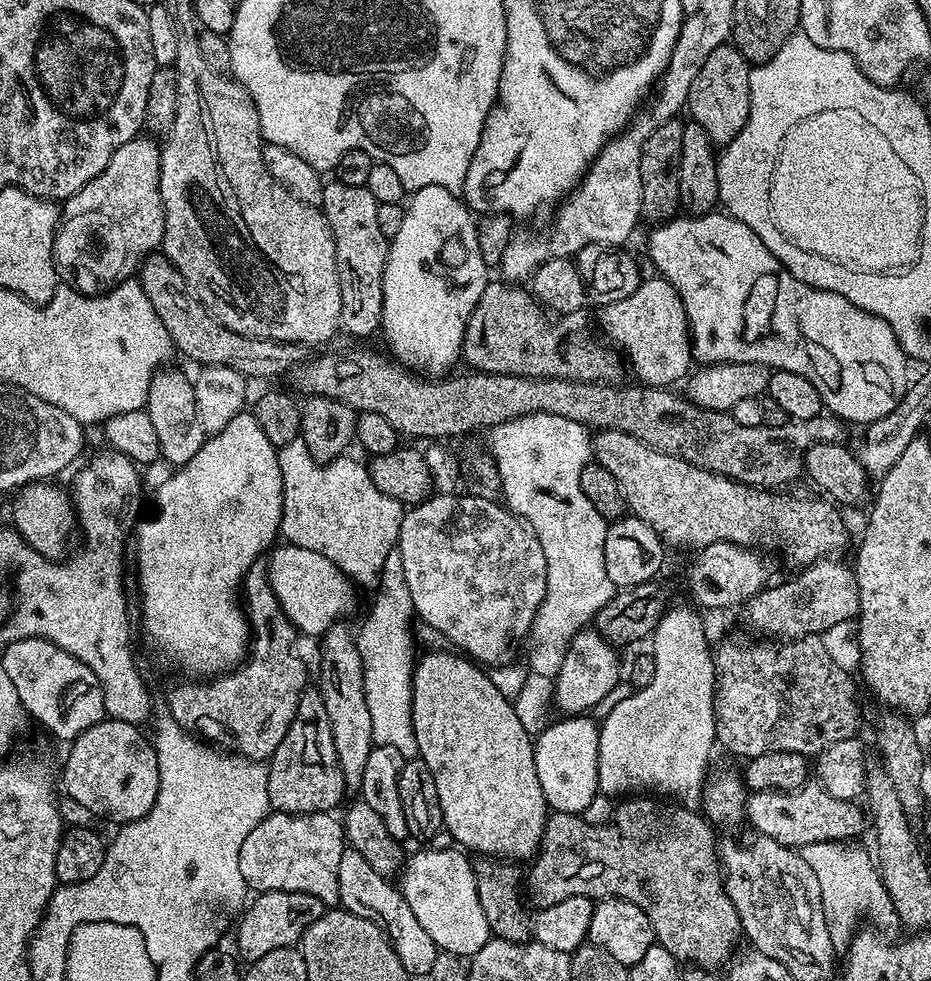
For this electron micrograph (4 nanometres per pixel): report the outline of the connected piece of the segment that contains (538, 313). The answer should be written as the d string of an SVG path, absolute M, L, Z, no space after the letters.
M490 282L486 290L482 290L482 298L478 298L478 306L468 319L464 346L462 349L463 363L468 363L469 369L489 376L525 376L531 380L573 380L574 382L594 382L595 384L620 384L626 376L626 364L621 353L615 347L603 348L592 337L588 329L588 320L583 311L572 312L569 316L552 319L546 315L531 291L522 289L512 282Z

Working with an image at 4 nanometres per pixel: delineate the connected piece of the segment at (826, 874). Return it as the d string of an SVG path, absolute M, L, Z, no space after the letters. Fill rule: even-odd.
M818 842L799 849L801 858L814 870L818 877L818 887L822 889L822 906L830 930L832 947L847 949L852 943L856 919L859 916L873 916L880 924L893 923L892 903L884 883L880 881L880 869L873 857L864 848L855 848L852 842ZM853 927L853 928L852 928Z

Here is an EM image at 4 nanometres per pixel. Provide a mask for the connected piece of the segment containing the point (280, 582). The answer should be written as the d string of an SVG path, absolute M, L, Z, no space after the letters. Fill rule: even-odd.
M284 542L271 549L267 562L274 598L278 598L278 606L282 606L286 618L301 637L323 637L326 630L341 623L348 618L344 616L355 610L357 585L322 554Z

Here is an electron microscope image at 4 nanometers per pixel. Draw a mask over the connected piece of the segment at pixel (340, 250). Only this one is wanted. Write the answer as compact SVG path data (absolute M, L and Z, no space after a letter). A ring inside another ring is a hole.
M333 179L324 184L320 208L336 239L336 265L342 290L341 329L352 336L372 336L381 331L382 278L388 261L389 241L378 227L378 204L367 186L346 186Z

